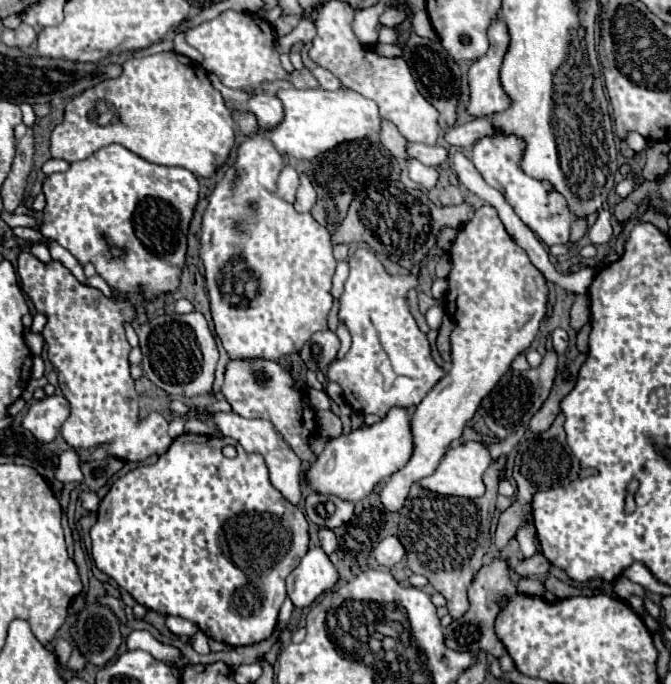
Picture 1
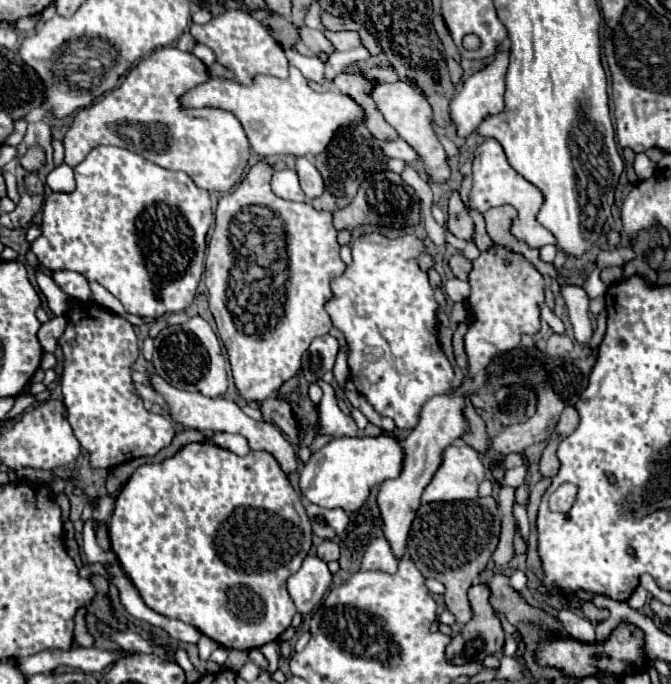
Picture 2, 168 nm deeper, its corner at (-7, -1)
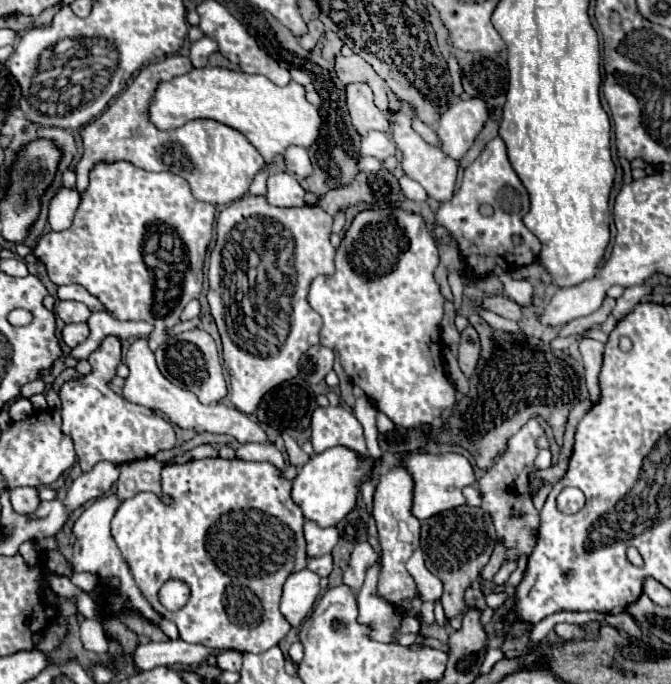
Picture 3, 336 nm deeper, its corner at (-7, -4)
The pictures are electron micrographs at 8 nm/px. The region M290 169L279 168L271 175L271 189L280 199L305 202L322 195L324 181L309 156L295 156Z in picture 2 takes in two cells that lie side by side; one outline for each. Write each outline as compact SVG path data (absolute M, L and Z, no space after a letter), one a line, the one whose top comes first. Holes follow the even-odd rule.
M295 156L293 166L298 175L302 191L304 191L306 201L322 195L324 191L324 181L314 164L314 159L309 156Z
M290 166L290 169L282 169L282 171L276 168L274 174L271 175L270 186L274 195L277 195L280 199L292 202L306 201L294 166Z

